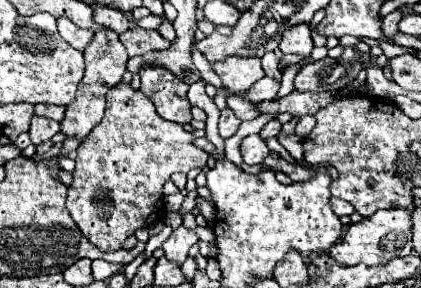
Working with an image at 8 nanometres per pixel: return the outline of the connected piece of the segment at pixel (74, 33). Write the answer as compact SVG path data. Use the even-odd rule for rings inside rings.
M64 17L58 19L58 31L78 51L84 51L84 47L92 41L92 35L94 35L90 29L80 29L70 19L64 19Z

